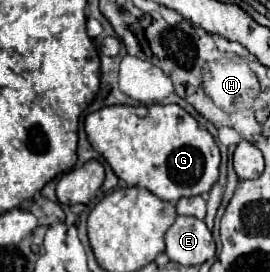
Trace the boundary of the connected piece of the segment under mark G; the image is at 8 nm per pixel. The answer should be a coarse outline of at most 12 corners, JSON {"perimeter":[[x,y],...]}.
{"perimeter":[[114,105],[84,121],[128,187],[208,193],[214,137],[178,105]]}

